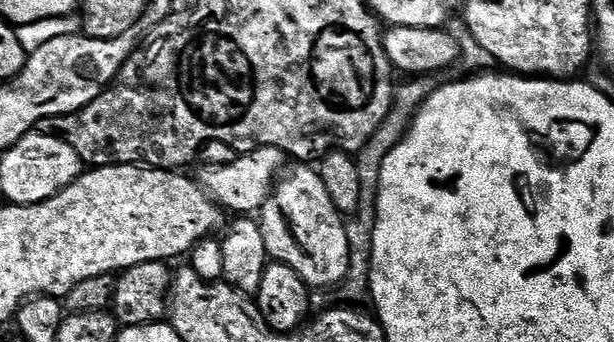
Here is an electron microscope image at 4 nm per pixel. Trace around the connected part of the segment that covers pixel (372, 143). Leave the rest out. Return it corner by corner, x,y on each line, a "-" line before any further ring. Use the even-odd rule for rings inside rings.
441,72
436,74
419,74
405,80
398,85
393,92
393,106
390,108
383,124
367,140
367,144
355,156
359,170
359,181
362,184
362,195
359,198
358,210
346,221
347,244
349,245
349,267
347,276
336,288
325,288
320,291
321,306
325,308
336,308
350,304
361,304
369,298
369,269
371,268
371,252
373,251
373,237
375,236
375,220
377,219
377,190
379,176
383,168
383,160
403,140
403,136
409,134
409,125
415,120
415,116
421,110
421,105
427,101
429,95
444,86
446,80

